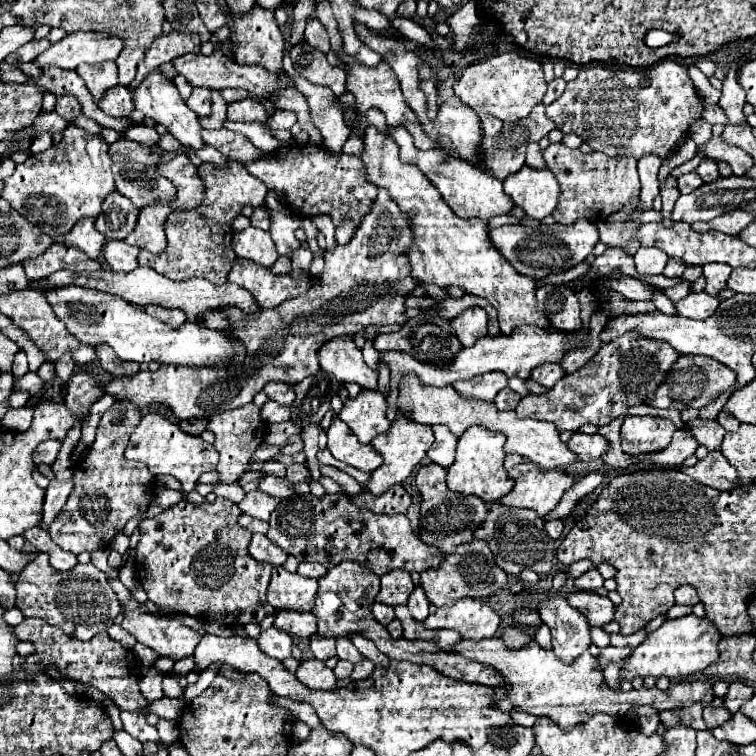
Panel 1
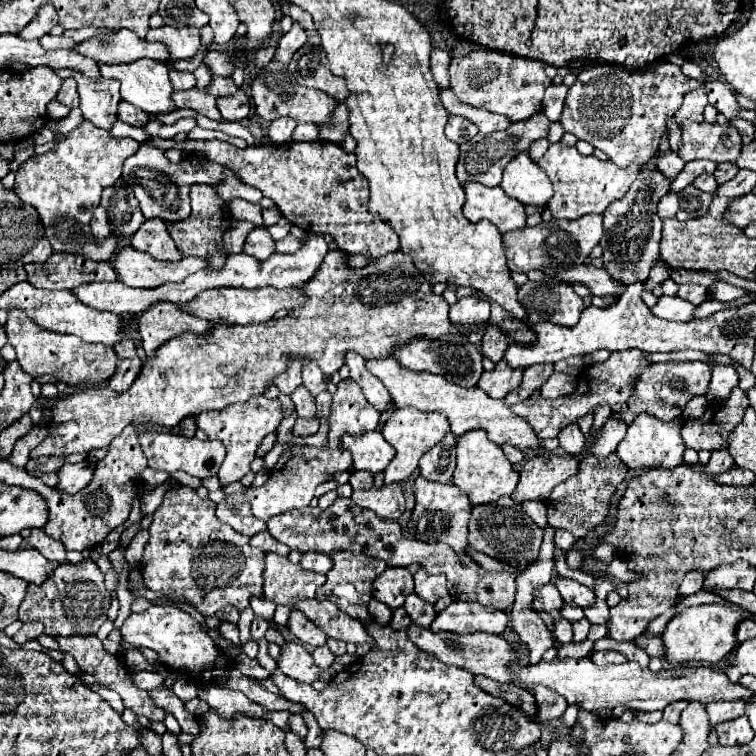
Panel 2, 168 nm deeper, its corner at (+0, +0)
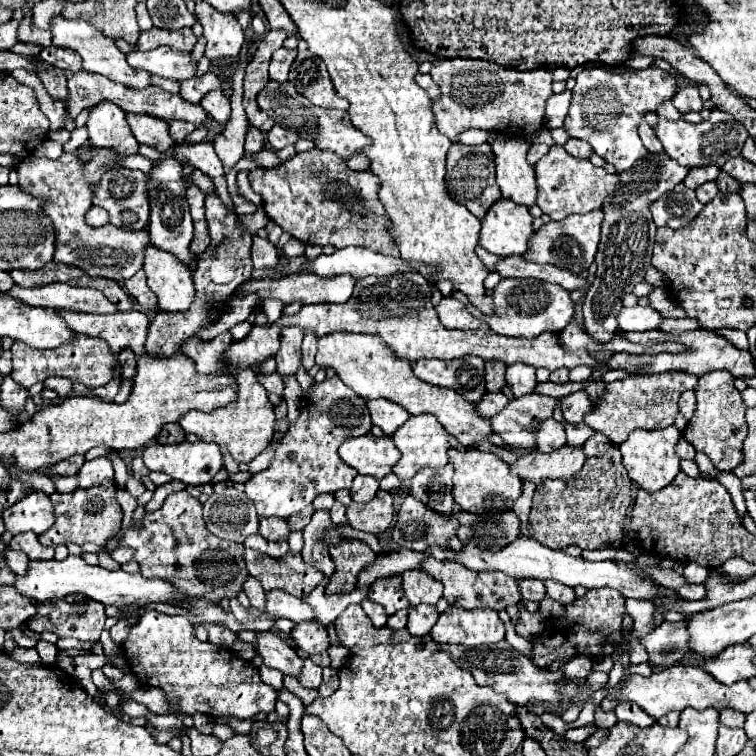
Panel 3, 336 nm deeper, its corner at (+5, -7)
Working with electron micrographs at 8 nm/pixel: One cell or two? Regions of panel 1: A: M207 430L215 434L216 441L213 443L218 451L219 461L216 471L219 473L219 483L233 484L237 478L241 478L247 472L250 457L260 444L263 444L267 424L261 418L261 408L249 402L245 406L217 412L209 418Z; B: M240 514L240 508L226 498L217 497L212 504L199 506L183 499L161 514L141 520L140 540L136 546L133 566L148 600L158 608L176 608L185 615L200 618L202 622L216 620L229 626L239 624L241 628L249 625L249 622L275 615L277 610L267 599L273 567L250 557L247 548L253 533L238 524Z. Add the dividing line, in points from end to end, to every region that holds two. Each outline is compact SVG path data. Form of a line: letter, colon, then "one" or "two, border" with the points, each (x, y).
A: one
B: one

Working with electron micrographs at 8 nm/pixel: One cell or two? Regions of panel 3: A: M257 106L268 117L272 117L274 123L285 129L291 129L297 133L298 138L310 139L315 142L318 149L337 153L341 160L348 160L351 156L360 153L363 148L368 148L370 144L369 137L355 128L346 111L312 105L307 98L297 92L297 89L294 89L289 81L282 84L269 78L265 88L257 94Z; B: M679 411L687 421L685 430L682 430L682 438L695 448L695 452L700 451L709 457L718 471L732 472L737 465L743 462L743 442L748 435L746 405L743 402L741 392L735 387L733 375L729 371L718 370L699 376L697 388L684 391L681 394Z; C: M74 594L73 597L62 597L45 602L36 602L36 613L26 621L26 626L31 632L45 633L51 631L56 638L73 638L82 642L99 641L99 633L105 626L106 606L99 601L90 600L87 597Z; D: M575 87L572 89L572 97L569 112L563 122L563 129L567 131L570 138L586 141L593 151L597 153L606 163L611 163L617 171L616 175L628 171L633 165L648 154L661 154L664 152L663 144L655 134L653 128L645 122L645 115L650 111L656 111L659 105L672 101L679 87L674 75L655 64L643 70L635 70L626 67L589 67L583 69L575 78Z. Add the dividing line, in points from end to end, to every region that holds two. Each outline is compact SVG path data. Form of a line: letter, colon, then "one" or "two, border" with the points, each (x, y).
A: one
B: two, border (694, 389), (696, 408), (693, 416), (687, 422)
C: one
D: two, border (644, 120), (639, 124), (637, 132), (640, 141), (648, 153)

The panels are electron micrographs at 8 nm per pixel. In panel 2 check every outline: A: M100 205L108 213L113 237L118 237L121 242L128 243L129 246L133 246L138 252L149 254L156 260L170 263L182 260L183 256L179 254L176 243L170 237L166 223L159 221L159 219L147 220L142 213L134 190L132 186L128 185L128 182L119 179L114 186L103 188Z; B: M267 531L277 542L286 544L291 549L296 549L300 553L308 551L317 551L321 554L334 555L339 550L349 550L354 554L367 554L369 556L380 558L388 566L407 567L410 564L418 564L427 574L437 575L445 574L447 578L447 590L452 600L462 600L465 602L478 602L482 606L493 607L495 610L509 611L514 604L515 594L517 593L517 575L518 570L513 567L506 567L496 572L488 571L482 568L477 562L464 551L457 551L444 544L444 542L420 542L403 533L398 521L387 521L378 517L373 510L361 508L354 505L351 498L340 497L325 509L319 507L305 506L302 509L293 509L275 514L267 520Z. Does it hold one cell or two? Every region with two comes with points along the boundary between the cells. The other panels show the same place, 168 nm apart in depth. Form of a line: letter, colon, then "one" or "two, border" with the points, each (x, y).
A: two, border (146, 218), (137, 230), (127, 242)
B: one

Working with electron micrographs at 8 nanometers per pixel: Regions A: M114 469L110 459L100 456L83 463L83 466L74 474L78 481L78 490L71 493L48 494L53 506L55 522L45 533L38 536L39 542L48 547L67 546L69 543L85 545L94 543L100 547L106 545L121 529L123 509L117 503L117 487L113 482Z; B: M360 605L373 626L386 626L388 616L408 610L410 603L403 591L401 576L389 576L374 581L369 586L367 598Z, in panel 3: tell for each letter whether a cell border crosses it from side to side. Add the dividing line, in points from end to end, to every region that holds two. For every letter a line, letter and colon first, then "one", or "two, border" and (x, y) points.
A: two, border (112, 480), (104, 479), (99, 484), (86, 489), (79, 489)
B: two, border (367, 598), (377, 602), (387, 616)

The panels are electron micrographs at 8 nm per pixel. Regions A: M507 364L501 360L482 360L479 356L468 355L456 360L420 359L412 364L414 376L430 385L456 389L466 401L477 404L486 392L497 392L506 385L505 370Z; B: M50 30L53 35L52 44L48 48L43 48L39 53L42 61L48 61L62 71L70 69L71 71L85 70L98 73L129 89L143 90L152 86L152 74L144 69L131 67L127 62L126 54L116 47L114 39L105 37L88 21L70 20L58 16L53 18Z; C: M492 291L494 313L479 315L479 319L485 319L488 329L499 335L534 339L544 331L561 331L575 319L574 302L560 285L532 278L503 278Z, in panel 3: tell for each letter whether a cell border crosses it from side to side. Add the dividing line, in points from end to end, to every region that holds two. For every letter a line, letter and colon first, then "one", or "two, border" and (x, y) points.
A: two, border (485, 362), (483, 378), (486, 391)
B: two, border (52, 45), (69, 47), (75, 51), (80, 57), (83, 69)
C: one

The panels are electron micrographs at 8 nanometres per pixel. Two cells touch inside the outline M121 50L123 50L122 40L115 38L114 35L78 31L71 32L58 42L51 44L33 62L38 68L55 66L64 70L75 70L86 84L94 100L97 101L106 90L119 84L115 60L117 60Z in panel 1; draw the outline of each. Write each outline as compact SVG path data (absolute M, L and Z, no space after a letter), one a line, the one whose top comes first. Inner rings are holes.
M78 31L71 32L51 44L33 62L38 68L55 66L76 71L76 67L82 63L115 61L121 50L122 40L115 38L114 35Z
M107 60L99 63L82 63L76 67L76 74L82 78L95 101L109 88L119 84L116 62Z

